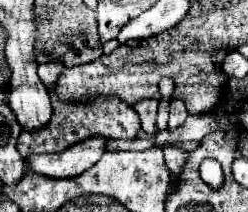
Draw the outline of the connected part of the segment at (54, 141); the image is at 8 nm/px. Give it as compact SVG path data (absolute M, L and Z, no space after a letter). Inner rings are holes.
M58 59L52 63L38 65L38 77L48 87L48 95L50 95L54 111L52 111L50 123L44 125L42 129L38 129L38 131L22 129L22 133L18 137L18 145L16 145L22 157L64 151L66 147L70 147L82 139L88 139L92 135L102 135L106 139L134 139L138 135L138 131L140 131L138 113L134 111L132 105L122 103L122 99L102 99L102 95L96 95L94 103L62 103L62 99L54 91L54 83L58 81L58 75L62 71L64 71L64 67L62 67L62 63L58 63Z

